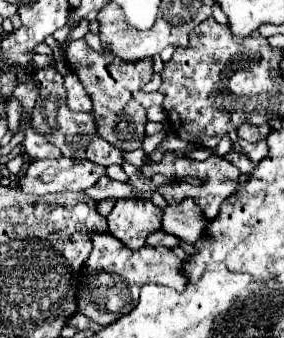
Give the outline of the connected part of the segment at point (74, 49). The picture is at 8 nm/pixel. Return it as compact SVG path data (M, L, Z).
M75 40L67 46L67 64L79 76L81 84L89 92L93 100L93 114L97 120L97 132L109 144L121 150L137 150L145 138L145 110L131 98L133 90L139 90L154 75L153 60L130 62L115 56L105 56L103 52L95 52L85 40Z

